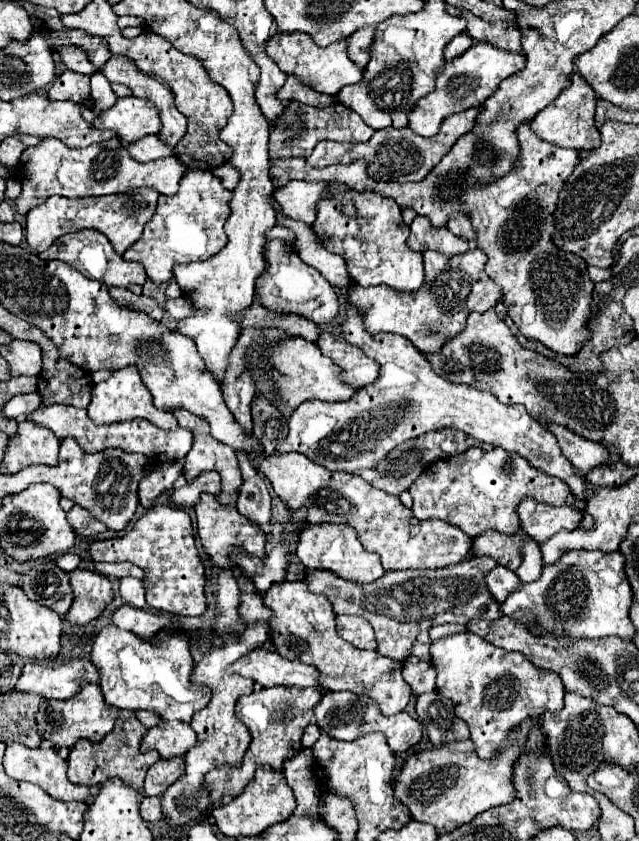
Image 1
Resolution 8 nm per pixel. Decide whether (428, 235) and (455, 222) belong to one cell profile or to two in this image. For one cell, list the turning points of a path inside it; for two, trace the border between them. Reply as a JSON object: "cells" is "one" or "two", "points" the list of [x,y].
{"cells":"two","points":[[447,226],[448,230],[450,230],[450,232],[453,232],[456,236],[467,238],[470,241],[471,249]]}

